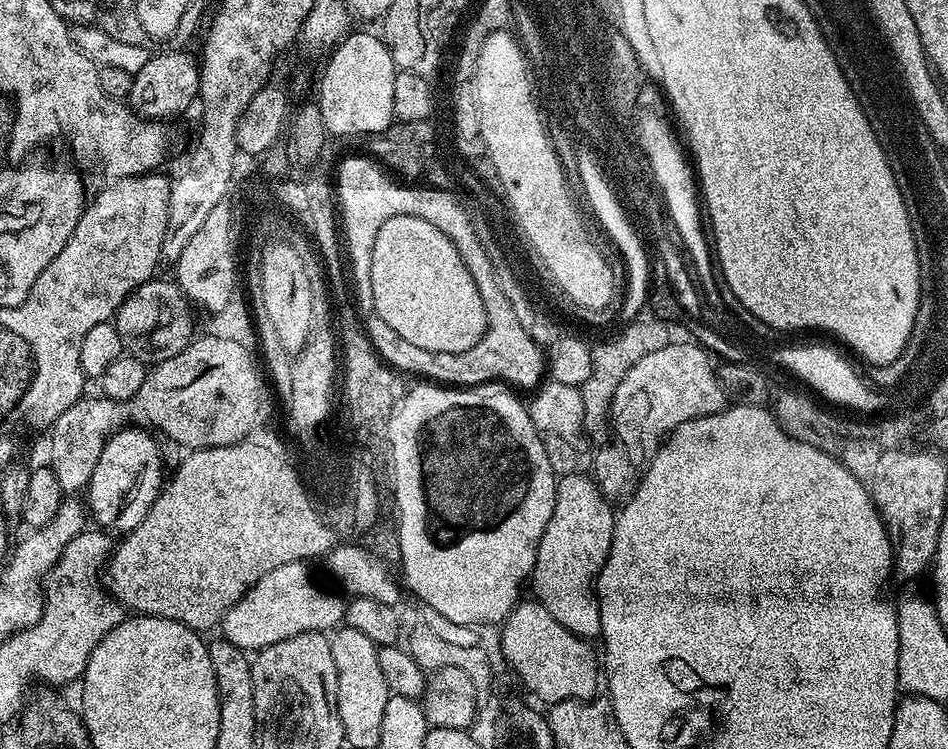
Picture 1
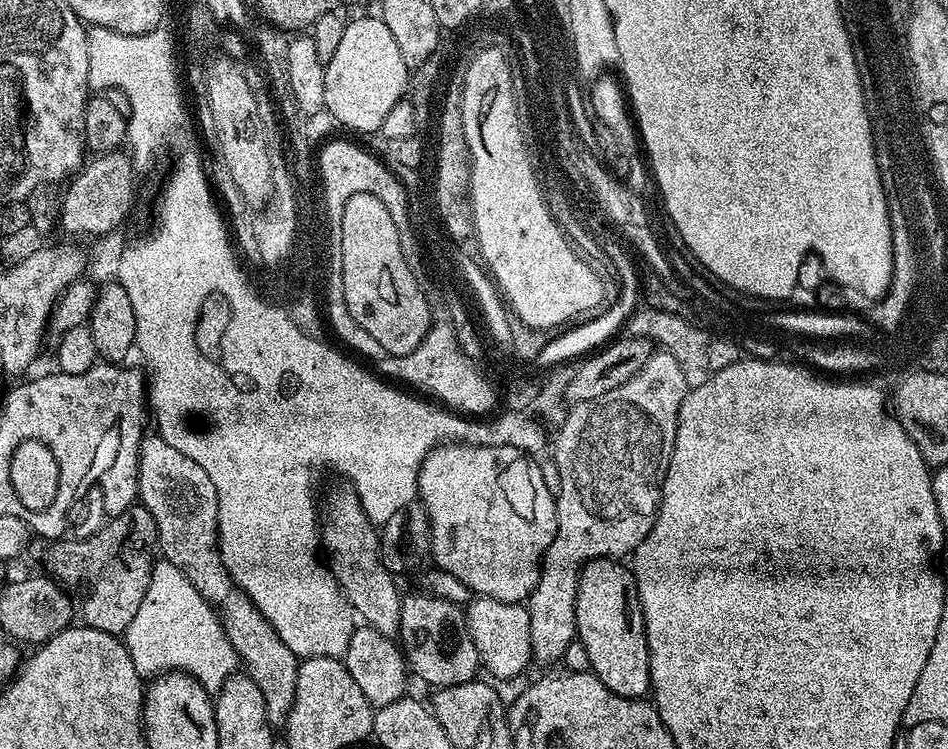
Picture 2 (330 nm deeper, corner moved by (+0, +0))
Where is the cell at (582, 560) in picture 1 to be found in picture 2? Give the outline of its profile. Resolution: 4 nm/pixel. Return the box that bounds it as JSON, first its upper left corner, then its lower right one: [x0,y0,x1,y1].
[574,558,652,700]

